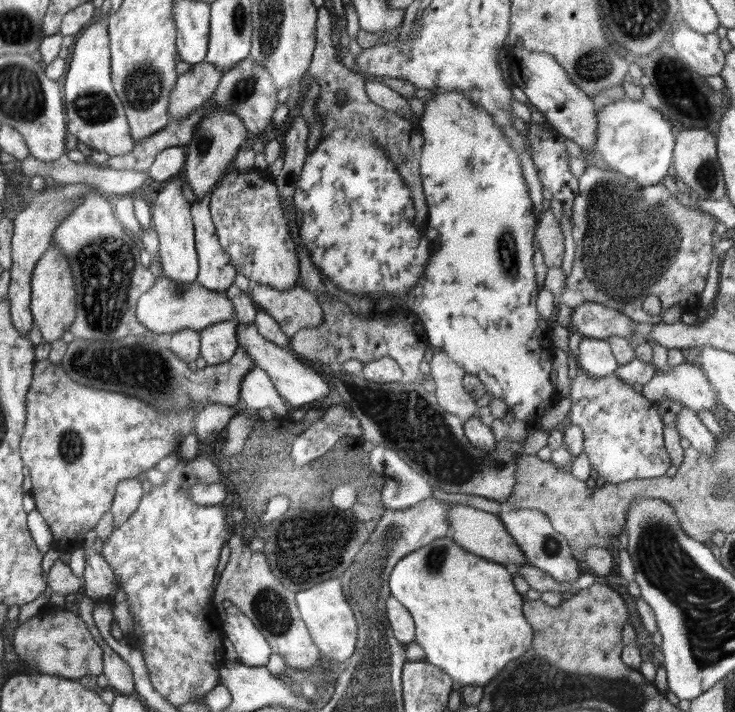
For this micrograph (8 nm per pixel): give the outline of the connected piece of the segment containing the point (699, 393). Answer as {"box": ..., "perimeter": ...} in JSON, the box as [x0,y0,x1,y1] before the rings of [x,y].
{"box":[641,359,719,412],"perimeter":[[[691,359],[660,371],[642,385],[641,393],[655,402],[658,402],[660,397],[672,397],[674,401],[680,401],[696,412],[712,411],[719,401],[714,386]]]}

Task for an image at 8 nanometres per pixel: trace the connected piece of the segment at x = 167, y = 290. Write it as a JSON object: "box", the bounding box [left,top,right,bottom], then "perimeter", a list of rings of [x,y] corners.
{"box":[135,275,235,335],"perimeter":[[[162,275],[152,288],[139,297],[135,315],[142,326],[157,335],[172,334],[184,328],[201,331],[211,324],[234,319],[235,312],[234,303],[224,292],[204,288],[197,280],[190,284],[176,284]]]}

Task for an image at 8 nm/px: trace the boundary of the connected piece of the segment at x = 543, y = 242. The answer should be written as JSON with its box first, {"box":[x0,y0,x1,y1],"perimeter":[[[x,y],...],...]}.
{"box":[534,207,565,267],"perimeter":[[[551,207],[542,214],[542,218],[537,222],[534,241],[540,247],[547,267],[562,266],[565,240],[560,223],[554,218]]]}

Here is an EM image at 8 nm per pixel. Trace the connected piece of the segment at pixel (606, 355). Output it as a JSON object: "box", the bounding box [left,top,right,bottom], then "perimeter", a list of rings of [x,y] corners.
{"box":[576,336,619,378],"perimeter":[[[582,336],[576,352],[580,367],[595,378],[605,378],[615,373],[619,364],[613,355],[610,344],[604,339]]]}

